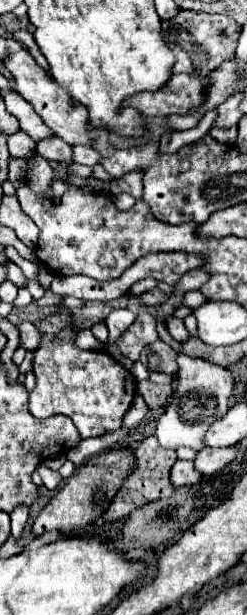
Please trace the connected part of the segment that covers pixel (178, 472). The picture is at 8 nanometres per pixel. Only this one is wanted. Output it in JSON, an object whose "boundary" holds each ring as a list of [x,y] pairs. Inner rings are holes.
{"boundary":[[[176,460],[176,464],[172,466],[170,472],[170,480],[174,486],[192,486],[196,482],[200,482],[200,472],[194,468],[192,462],[186,460]]]}

